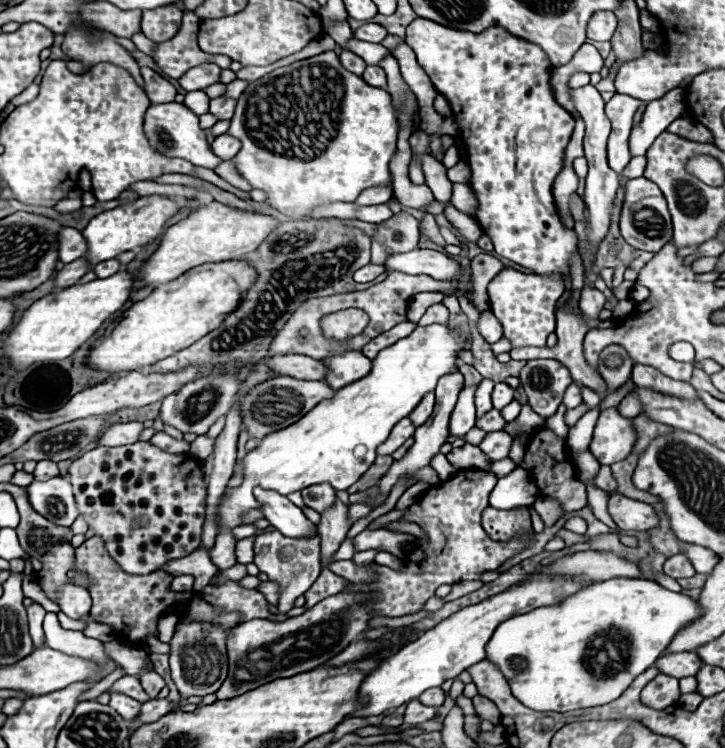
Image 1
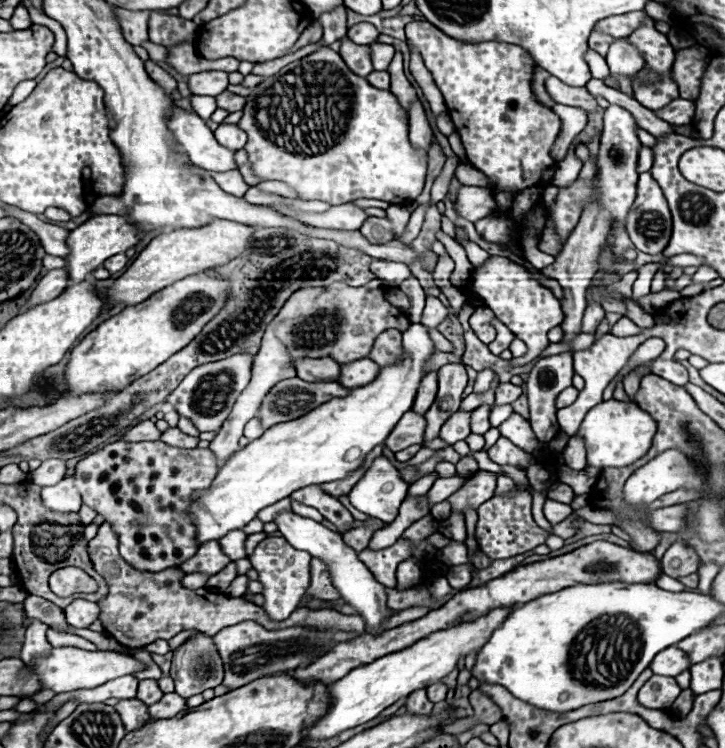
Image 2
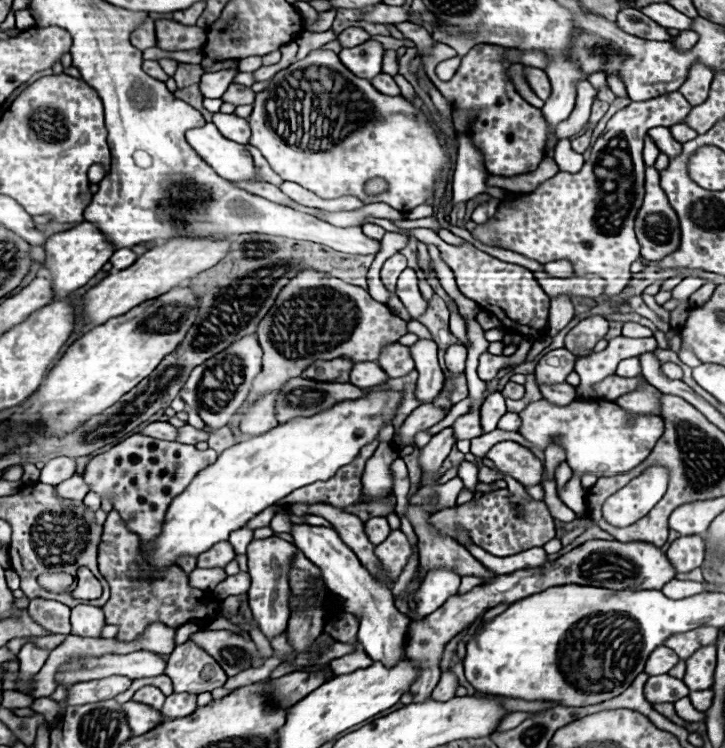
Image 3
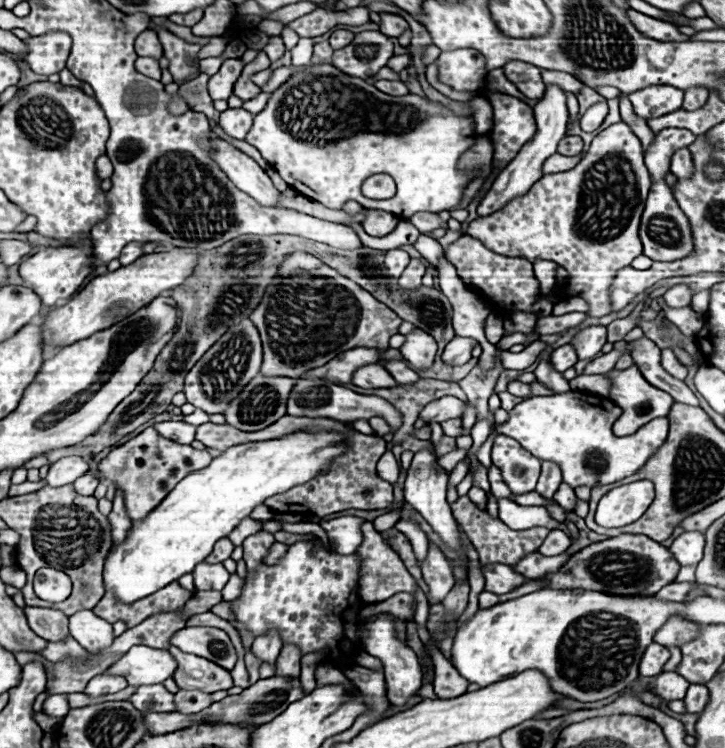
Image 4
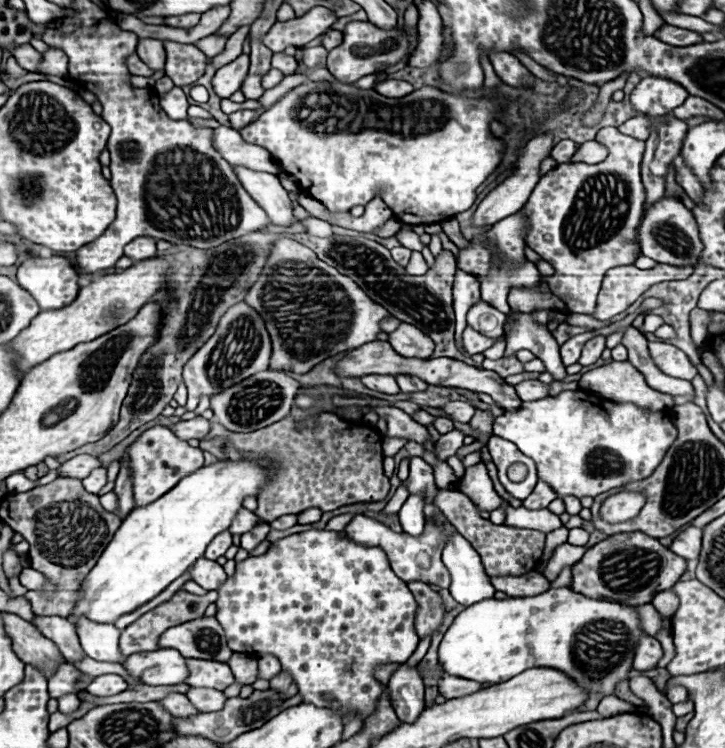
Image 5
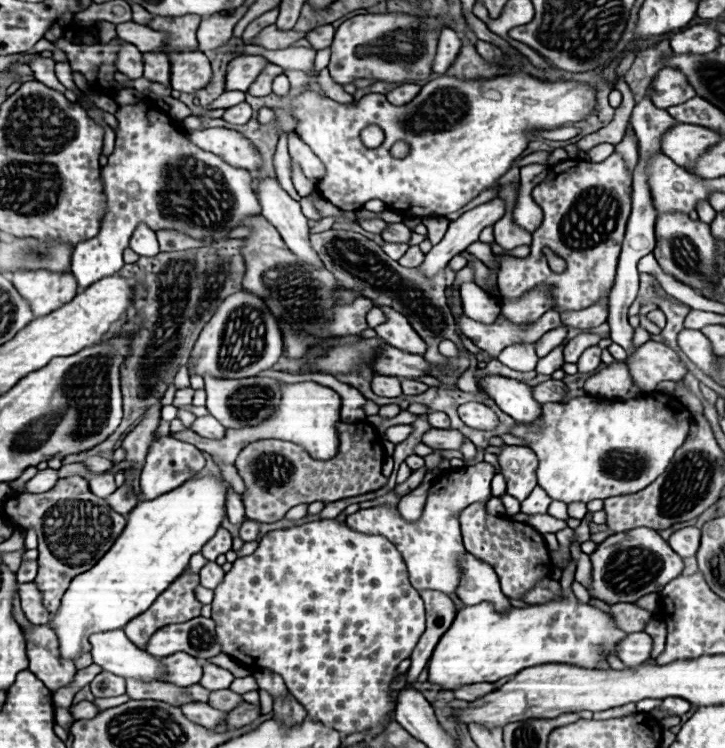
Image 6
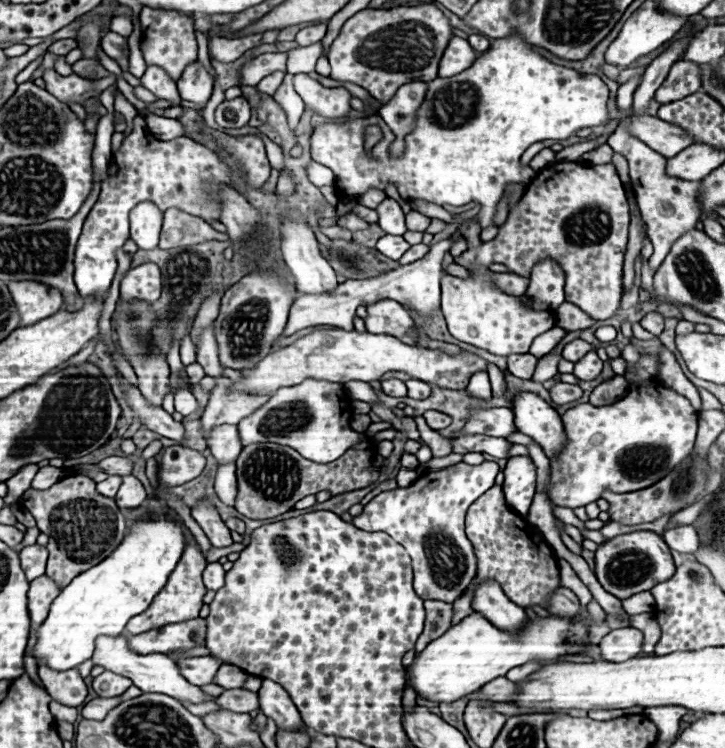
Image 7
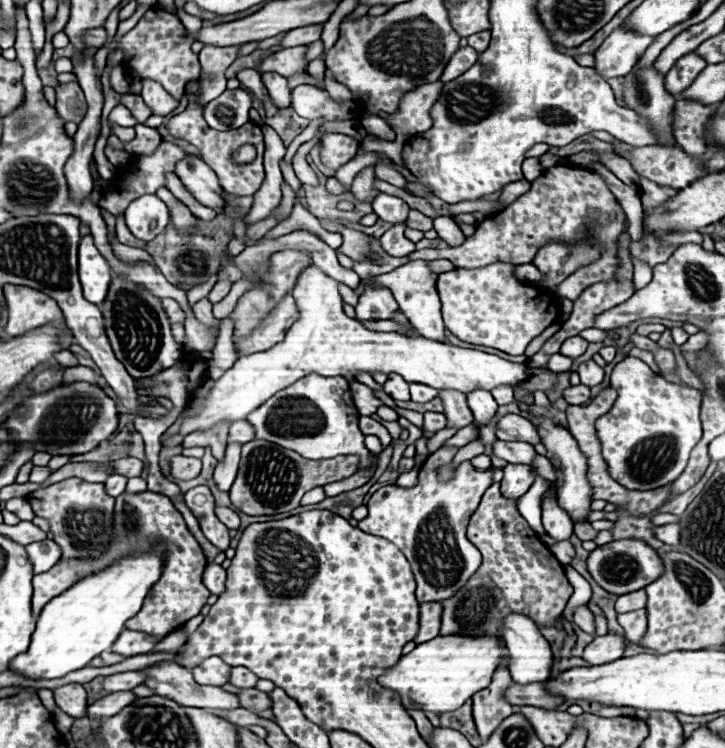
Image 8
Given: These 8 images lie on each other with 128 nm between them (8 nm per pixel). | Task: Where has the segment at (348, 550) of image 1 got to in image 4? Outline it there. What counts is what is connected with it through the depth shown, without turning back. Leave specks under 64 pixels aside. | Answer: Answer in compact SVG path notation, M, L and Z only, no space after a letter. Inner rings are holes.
M400 508L398 510L390 510L388 514L382 514L382 516L378 516L372 524L374 524L374 528L378 530L378 532L382 532L382 530L388 530L388 528L392 528L396 522L400 520Z

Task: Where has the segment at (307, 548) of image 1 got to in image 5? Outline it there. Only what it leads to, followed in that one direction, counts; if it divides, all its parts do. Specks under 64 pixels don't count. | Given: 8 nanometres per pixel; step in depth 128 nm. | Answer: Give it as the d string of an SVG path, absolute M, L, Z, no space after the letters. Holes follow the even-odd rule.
M260 522L260 524L256 524L248 534L244 534L242 538L240 538L240 546L244 548L244 550L254 550L264 538L266 538L266 534L270 532L270 524L268 522ZM262 656L258 658L258 678L260 680L272 680L280 674L280 662L274 656Z

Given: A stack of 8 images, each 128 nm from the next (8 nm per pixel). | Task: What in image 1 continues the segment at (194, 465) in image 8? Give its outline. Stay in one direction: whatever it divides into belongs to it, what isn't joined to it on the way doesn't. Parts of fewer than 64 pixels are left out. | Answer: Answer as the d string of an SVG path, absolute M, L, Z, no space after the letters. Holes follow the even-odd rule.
M136 442L128 446L98 446L74 460L68 468L68 480L74 486L74 496L80 514L88 526L102 536L110 556L128 574L150 574L170 562L172 558L184 558L200 546L202 526L206 518L206 486L200 460L190 454L170 454L150 442Z

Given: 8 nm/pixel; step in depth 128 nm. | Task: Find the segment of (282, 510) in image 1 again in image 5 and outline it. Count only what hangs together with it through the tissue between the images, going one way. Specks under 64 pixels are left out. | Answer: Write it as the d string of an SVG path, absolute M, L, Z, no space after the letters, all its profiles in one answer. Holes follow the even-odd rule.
M402 664L388 682L392 706L402 722L412 724L424 712L424 684L416 668Z

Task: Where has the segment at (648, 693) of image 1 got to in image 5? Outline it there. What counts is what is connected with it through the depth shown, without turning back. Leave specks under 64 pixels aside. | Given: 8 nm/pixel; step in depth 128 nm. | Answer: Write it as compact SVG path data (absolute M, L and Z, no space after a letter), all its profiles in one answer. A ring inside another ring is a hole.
M672 686L666 694L666 698L672 702L672 704L680 704L680 702L686 702L688 700L688 692L684 686Z

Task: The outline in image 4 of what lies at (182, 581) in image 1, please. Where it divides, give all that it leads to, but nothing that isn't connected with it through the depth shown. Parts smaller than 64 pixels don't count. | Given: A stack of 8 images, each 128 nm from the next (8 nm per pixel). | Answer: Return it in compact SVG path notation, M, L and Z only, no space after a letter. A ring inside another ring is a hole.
M202 562L192 570L196 590L222 590L228 582L230 574L222 564L206 564Z

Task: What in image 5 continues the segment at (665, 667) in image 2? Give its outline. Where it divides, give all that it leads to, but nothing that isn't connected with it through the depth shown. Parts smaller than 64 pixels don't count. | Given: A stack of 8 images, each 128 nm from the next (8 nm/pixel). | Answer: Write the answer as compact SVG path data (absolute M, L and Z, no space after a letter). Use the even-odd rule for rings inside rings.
M644 636L644 638L640 638L640 644L634 650L632 668L640 670L640 672L652 670L652 668L656 668L656 662L660 660L660 656L662 656L660 642L652 636Z

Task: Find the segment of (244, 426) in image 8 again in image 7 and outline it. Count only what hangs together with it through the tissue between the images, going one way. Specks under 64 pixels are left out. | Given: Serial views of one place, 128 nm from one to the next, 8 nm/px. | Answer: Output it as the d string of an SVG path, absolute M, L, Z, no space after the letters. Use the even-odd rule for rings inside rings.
M234 424L216 426L208 436L208 446L214 452L214 458L218 460L218 464L234 462L242 450L238 426Z

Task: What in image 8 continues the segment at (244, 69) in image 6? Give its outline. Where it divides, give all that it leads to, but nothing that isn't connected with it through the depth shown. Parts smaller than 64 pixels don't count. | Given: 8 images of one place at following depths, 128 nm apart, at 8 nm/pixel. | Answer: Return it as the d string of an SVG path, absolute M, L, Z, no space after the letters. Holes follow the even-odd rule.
M300 46L296 50L274 52L272 56L268 56L260 64L260 72L278 72L286 78L296 76L296 74L304 74L308 70L306 52L308 52L308 46Z

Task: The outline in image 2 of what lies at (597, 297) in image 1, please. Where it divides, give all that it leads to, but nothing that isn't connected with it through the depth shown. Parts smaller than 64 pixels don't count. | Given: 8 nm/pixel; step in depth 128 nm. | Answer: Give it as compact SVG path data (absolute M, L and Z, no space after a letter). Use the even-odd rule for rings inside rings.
M588 304L586 306L586 312L584 312L584 318L582 318L582 328L580 332L582 334L594 334L598 324L604 320L604 310L600 304Z

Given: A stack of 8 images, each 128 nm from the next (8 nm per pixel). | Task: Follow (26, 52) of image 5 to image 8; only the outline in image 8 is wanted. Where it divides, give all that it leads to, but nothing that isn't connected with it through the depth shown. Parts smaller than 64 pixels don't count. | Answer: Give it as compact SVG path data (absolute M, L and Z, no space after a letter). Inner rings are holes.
M78 82L56 86L56 110L64 122L80 124L86 114L86 100Z

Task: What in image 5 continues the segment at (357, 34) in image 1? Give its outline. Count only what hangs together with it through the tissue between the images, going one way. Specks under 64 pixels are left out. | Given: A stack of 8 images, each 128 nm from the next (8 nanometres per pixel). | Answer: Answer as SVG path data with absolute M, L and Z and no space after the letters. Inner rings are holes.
M328 30L328 32L322 36L322 46L324 46L326 50L336 48L340 42L342 42L342 32L338 32L338 30Z

